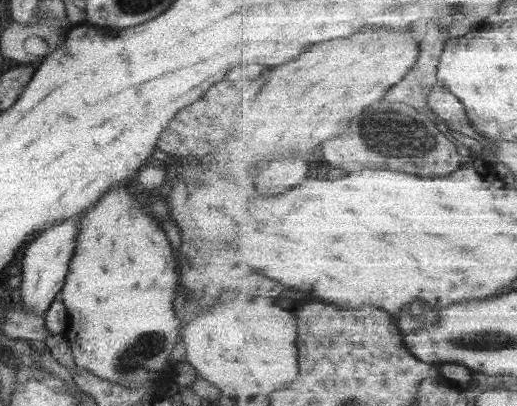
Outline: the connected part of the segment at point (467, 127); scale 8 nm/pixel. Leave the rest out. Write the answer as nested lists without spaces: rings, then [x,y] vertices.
[[[435,87],[433,93],[428,97],[429,105],[435,109],[434,113],[441,115],[453,129],[459,129],[461,134],[473,137],[473,139],[486,139],[483,134],[473,125],[467,113],[465,113],[465,105],[453,97],[451,91],[447,91],[445,87]]]

